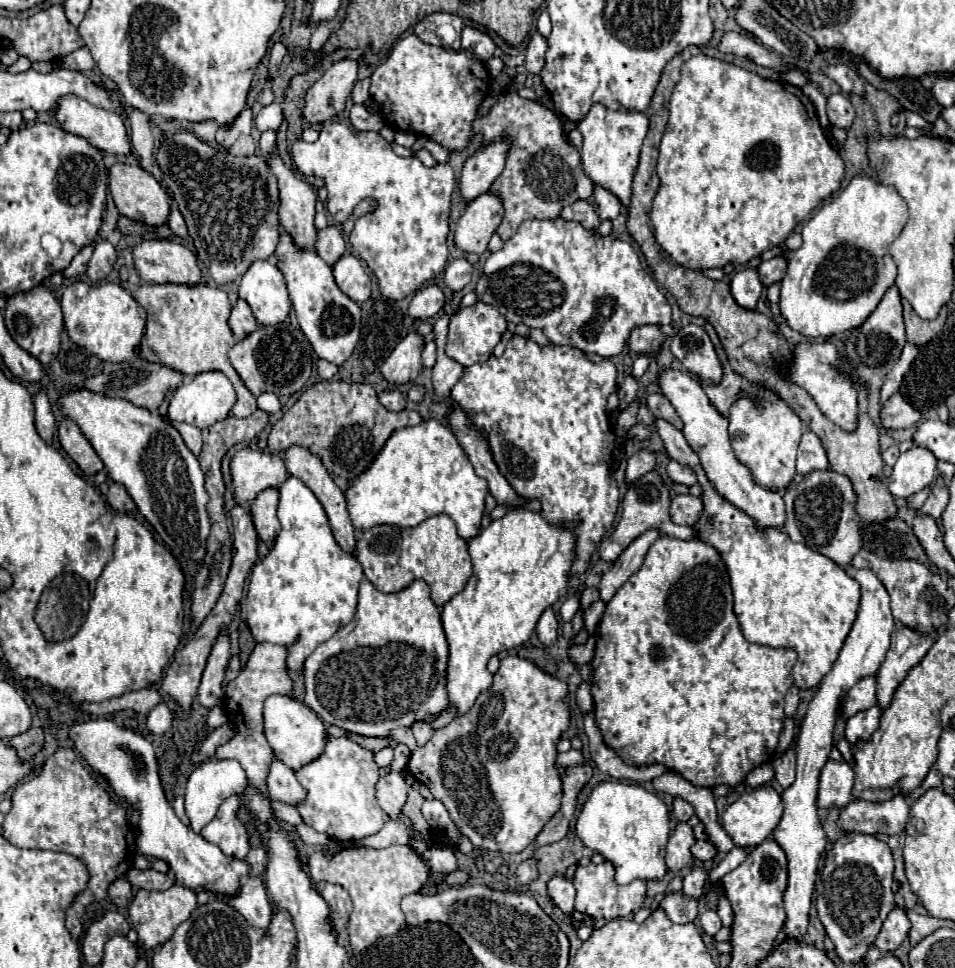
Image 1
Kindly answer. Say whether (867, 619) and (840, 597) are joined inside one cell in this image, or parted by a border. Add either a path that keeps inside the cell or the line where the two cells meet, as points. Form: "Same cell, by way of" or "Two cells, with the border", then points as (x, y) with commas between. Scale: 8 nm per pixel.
Two cells, with the border (835, 663), (852, 629), (853, 621), (856, 621), (857, 609), (861, 600), (861, 586), (854, 577), (851, 577), (850, 572)

